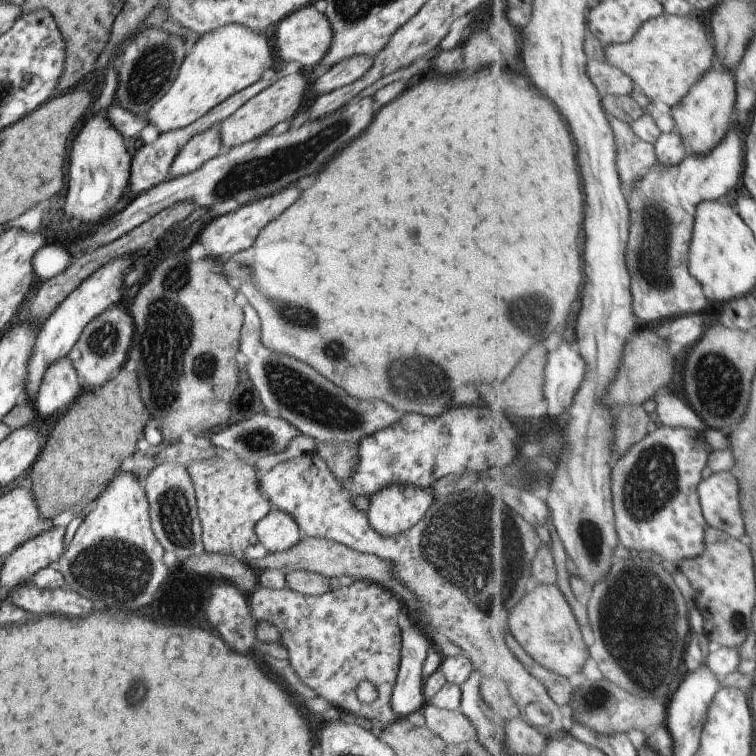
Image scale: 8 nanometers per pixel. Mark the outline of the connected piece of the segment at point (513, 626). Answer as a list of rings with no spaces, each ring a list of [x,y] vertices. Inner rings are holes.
[[[534,583],[523,600],[512,608],[509,619],[509,631],[521,643],[535,661],[549,670],[579,680],[581,670],[589,660],[589,647],[583,640],[583,632],[577,624],[577,618],[557,584]]]

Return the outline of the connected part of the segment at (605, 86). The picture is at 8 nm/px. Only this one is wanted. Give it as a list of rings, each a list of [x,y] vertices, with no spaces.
[[[589,59],[588,74],[593,84],[604,95],[631,95],[636,83],[625,71],[611,66],[609,62]]]

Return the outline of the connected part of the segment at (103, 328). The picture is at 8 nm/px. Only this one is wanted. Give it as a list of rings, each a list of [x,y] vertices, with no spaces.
[[[117,305],[109,307],[93,320],[89,320],[83,332],[67,353],[67,358],[75,370],[81,389],[89,390],[103,386],[123,366],[133,338],[133,320],[128,311]]]

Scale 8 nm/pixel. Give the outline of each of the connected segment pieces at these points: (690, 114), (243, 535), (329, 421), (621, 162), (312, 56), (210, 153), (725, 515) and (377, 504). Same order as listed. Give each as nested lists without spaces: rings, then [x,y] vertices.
[[[715,65],[703,78],[701,82],[697,82],[693,86],[691,92],[679,105],[671,109],[673,120],[675,120],[676,131],[681,134],[687,150],[687,156],[703,156],[709,154],[711,150],[715,150],[717,146],[725,140],[729,129],[735,121],[737,111],[737,77],[733,70],[729,70],[726,66]]]
[[[217,458],[190,462],[185,468],[195,492],[203,550],[209,554],[240,556],[247,546],[257,542],[255,525],[269,512],[269,504],[259,490],[256,470],[243,459],[225,462]]]
[[[249,303],[242,306],[242,325],[238,340],[238,350],[245,355],[247,376],[257,390],[264,410],[270,415],[283,418],[299,433],[303,433],[315,442],[349,442],[358,443],[362,438],[375,434],[379,430],[393,426],[400,418],[389,404],[382,400],[363,400],[353,398],[317,374],[311,366],[305,366],[289,356],[271,352],[260,341],[260,322],[257,313]]]
[[[612,117],[611,120],[614,133],[616,134],[617,143],[617,168],[620,171],[620,179],[623,184],[626,184],[627,198],[628,192],[634,189],[633,184],[636,182],[635,178],[644,177],[649,174],[649,171],[653,168],[653,165],[657,161],[656,145],[648,143],[640,137],[633,130],[633,126],[629,122],[623,122],[619,118]]]
[[[305,5],[282,18],[270,31],[271,40],[275,44],[277,56],[288,63],[289,67],[298,66],[312,68],[325,56],[327,48],[331,46],[333,32],[325,14],[318,12],[313,5]]]
[[[219,123],[213,124],[209,126],[209,130],[201,134],[193,134],[185,142],[171,163],[168,178],[185,176],[221,152],[219,125]]]
[[[730,471],[707,477],[701,484],[700,499],[709,526],[724,530],[737,539],[747,536],[739,502],[739,484]]]
[[[389,484],[369,496],[366,516],[373,532],[392,537],[415,526],[429,508],[431,489]]]

